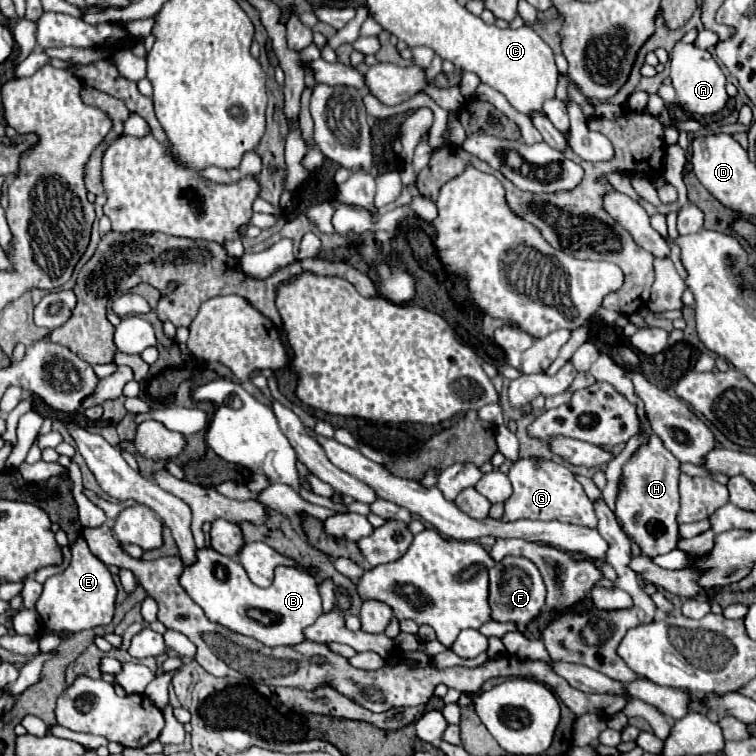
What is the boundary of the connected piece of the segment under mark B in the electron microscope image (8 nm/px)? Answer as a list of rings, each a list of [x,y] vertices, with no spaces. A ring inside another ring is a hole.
[[[205,548],[197,552],[197,562],[183,570],[179,582],[185,592],[203,608],[211,622],[221,624],[237,634],[255,638],[265,646],[301,644],[305,640],[303,630],[323,614],[317,578],[295,566],[277,566],[273,584],[269,588],[259,588],[249,580],[245,568],[237,560],[217,554],[213,548]],[[249,610],[267,614],[267,624],[251,618]]]

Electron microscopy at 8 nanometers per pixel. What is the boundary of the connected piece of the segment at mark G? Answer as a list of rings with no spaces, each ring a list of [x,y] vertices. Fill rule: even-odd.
[[[543,458],[517,460],[515,466],[509,470],[509,480],[513,484],[513,496],[505,502],[505,512],[501,516],[503,522],[531,518],[531,520],[561,520],[587,528],[597,526],[597,516],[593,512],[591,500],[587,498],[583,486],[575,480],[573,472],[563,464]]]

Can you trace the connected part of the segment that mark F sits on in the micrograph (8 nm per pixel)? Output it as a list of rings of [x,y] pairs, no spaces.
[[[509,556],[503,558],[501,562],[497,562],[491,570],[489,570],[489,604],[493,610],[493,618],[497,622],[507,622],[513,620],[519,624],[519,630],[523,630],[543,608],[545,604],[545,582],[541,578],[541,572],[537,570],[537,566],[523,556]]]

